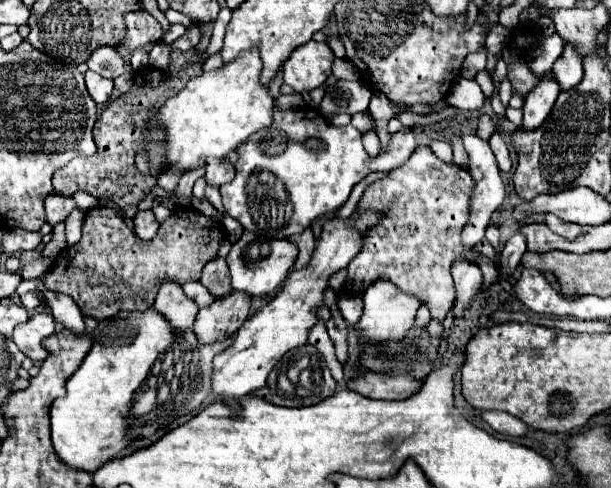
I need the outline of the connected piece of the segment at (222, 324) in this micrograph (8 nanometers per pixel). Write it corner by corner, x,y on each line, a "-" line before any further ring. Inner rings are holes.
229,293
227,297
215,299
211,307
199,309
193,331
199,345
209,345
215,341
225,341
239,329
243,317
249,315
251,297
247,293

